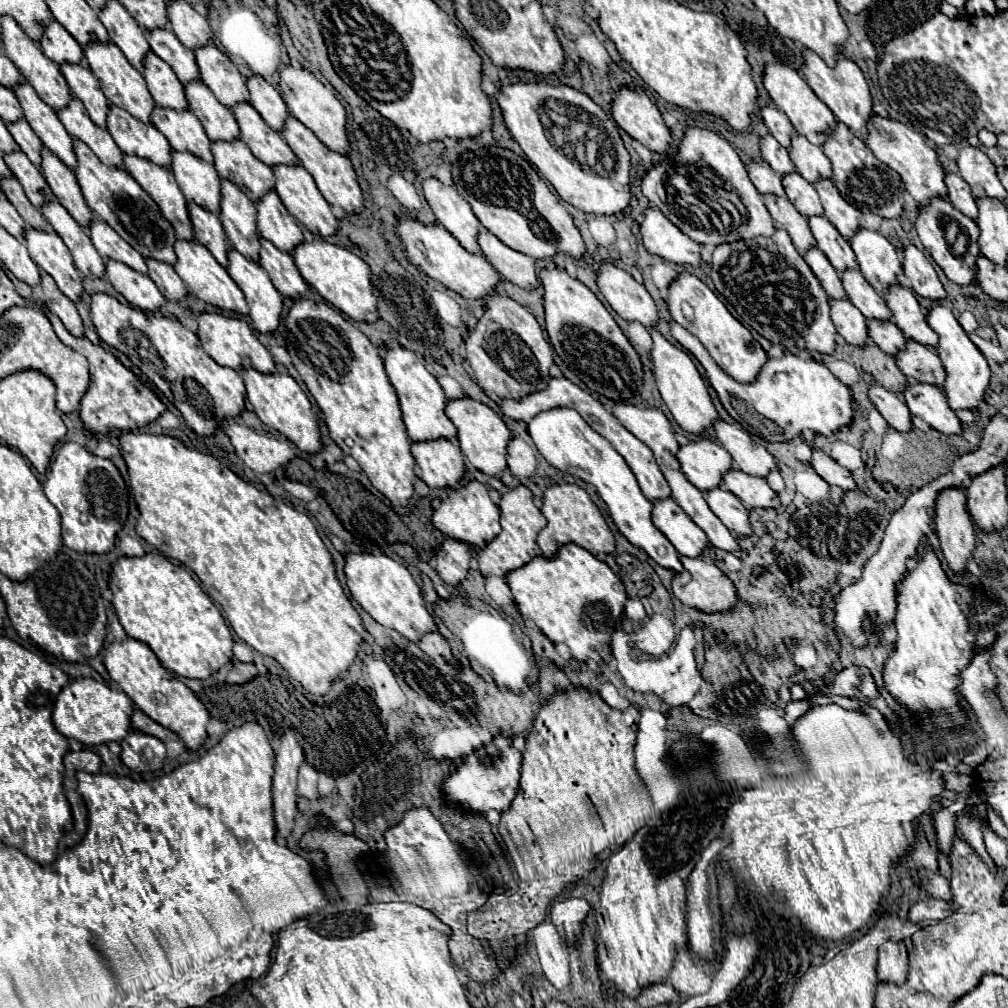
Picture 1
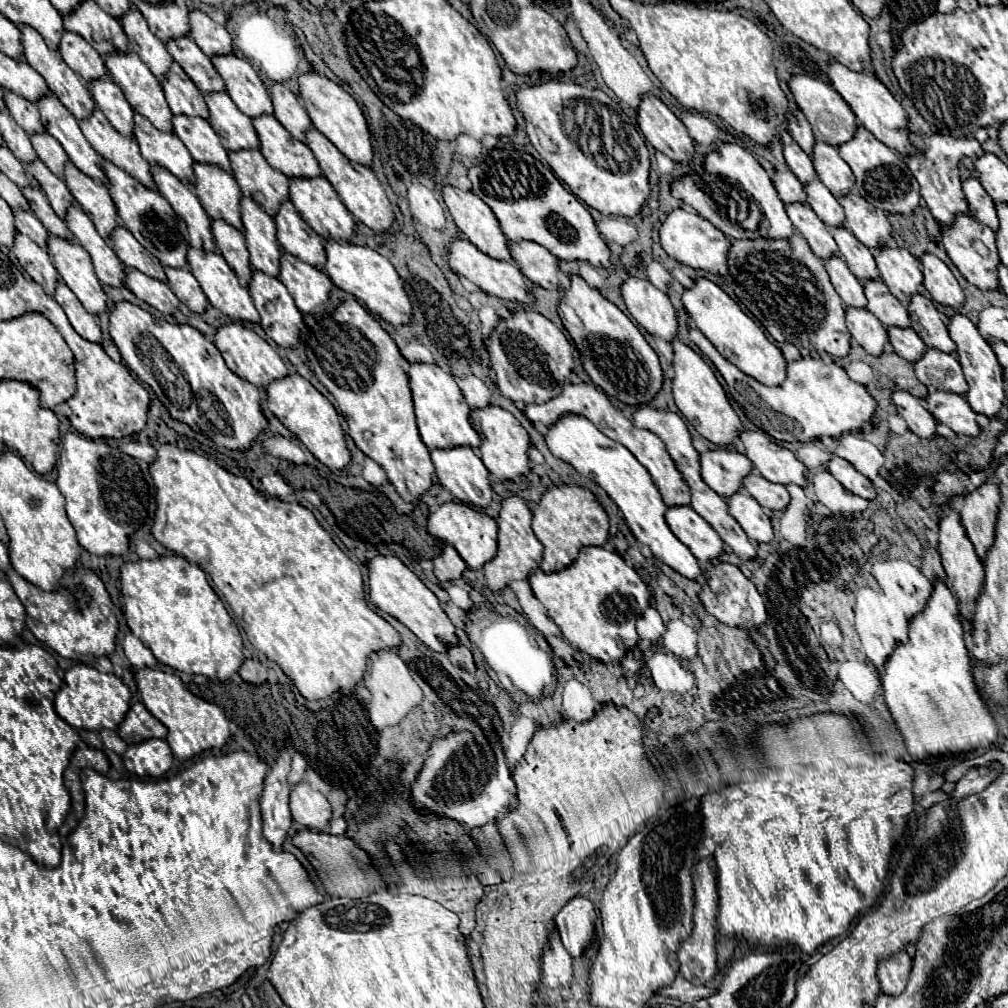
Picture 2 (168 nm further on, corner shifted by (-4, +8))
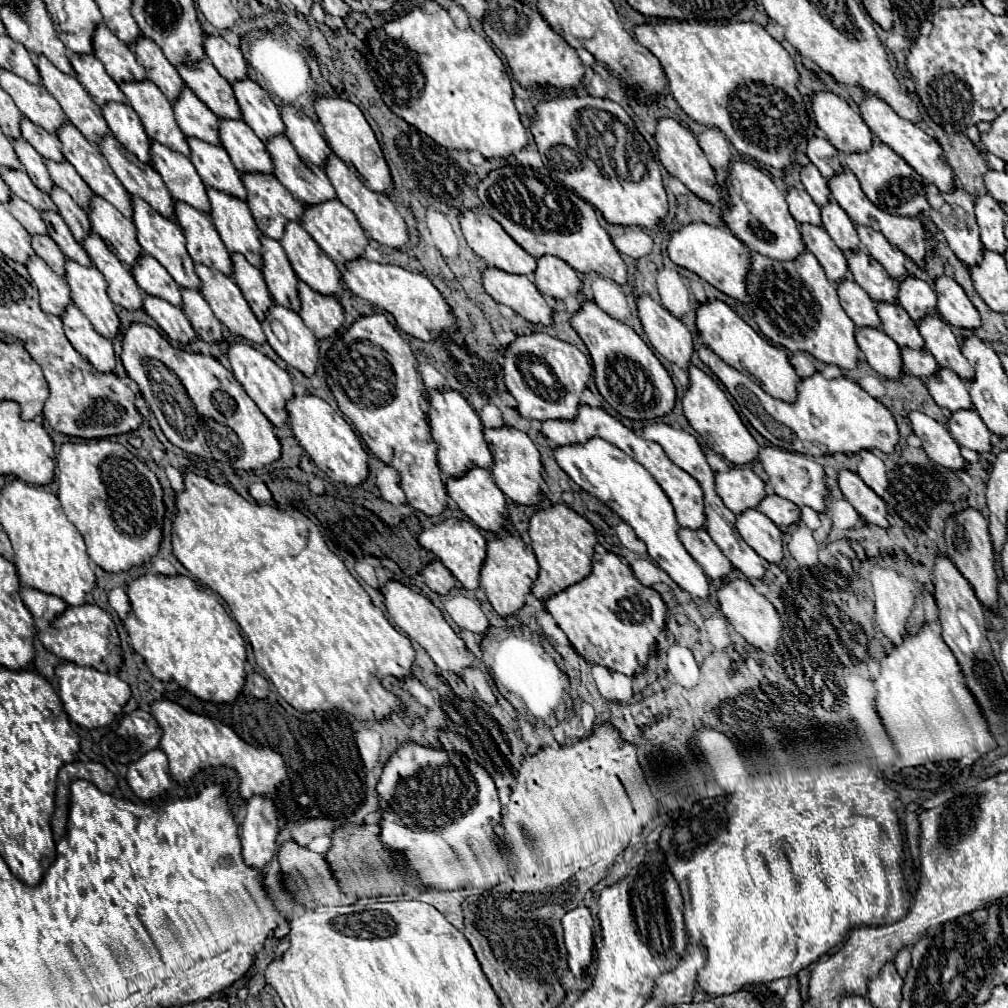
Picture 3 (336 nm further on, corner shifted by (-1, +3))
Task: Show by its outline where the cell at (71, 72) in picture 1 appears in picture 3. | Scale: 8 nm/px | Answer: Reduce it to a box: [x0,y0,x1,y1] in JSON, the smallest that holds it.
[103,102,151,162]

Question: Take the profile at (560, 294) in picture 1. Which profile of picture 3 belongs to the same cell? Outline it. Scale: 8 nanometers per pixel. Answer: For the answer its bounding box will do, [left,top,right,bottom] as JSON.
[571,302,675,420]

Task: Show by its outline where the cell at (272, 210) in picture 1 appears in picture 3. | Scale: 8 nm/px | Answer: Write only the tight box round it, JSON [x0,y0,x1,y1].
[281,222,343,296]

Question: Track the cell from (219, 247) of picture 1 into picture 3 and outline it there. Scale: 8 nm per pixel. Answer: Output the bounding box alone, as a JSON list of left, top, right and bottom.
[231,254,275,322]

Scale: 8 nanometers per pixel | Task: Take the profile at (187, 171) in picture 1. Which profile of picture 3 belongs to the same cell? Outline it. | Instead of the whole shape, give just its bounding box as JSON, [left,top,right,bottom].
[207,188,263,268]

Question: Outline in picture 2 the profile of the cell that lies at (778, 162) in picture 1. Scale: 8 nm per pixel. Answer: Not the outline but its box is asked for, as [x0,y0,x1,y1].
[782,143,816,183]

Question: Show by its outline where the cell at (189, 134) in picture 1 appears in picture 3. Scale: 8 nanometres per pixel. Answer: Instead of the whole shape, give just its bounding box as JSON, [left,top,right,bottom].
[187,138,247,200]

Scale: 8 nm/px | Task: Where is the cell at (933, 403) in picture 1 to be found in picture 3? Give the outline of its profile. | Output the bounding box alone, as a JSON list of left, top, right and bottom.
[947,410,991,454]

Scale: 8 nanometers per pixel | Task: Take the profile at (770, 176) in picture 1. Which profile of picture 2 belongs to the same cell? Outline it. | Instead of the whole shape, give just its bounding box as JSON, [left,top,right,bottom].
[772,169,806,203]

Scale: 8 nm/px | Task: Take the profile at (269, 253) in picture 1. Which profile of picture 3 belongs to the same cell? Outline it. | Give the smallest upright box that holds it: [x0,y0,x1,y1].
[299,282,343,338]

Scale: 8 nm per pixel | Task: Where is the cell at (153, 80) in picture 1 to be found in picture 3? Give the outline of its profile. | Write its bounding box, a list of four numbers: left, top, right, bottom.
[173,88,219,146]

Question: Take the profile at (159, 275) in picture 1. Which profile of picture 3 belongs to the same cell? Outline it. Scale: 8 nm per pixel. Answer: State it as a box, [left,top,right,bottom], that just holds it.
[181,290,223,344]

